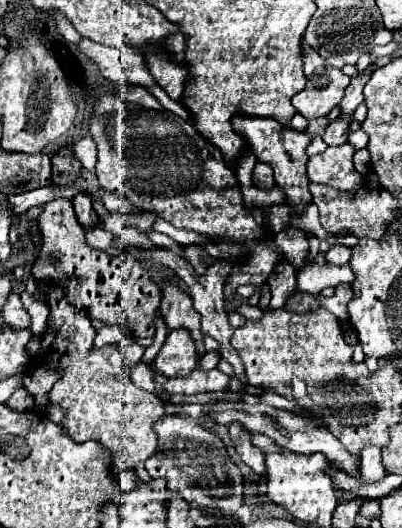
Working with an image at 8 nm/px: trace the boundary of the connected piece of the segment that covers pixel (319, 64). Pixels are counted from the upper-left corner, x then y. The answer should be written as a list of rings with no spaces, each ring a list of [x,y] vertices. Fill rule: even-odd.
[[[306,51],[304,61],[308,61],[306,63],[308,83],[300,93],[292,97],[292,105],[306,119],[316,119],[328,115],[330,109],[334,109],[342,101],[350,77],[340,73],[338,69],[328,67],[324,59],[314,51]]]

